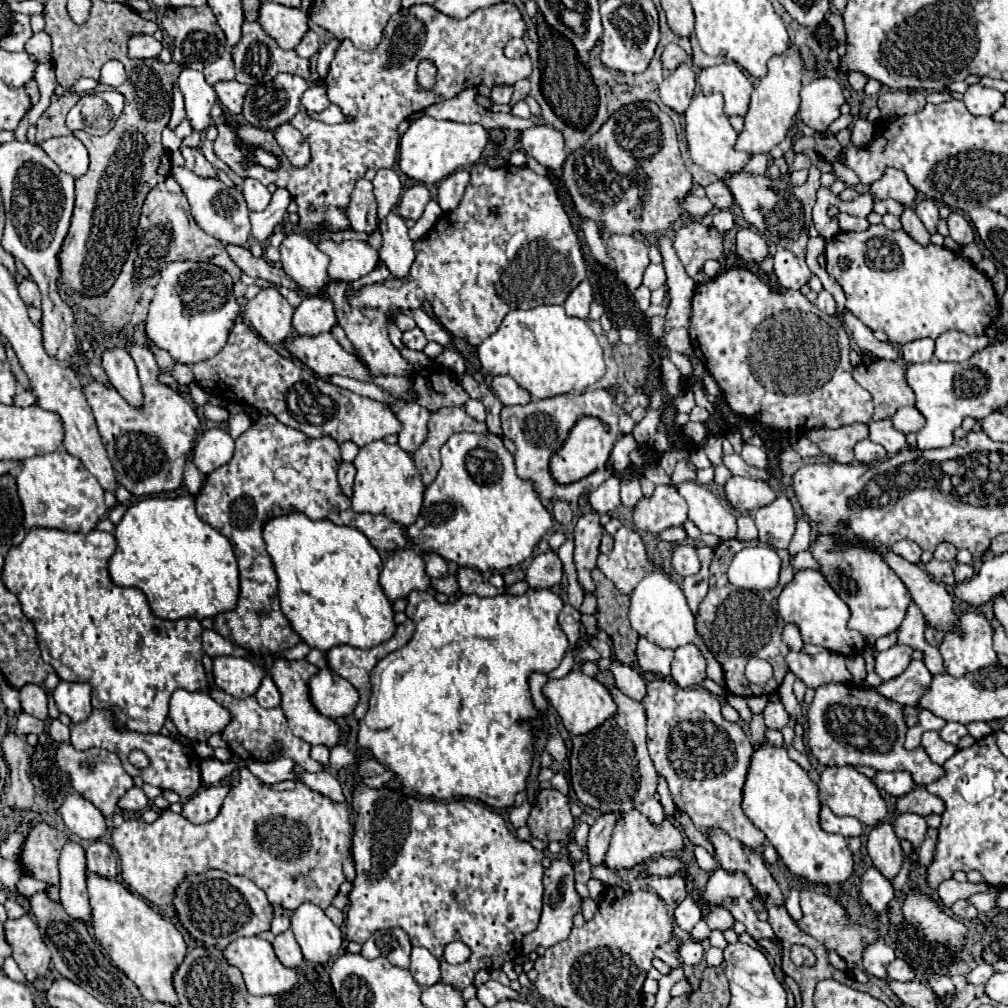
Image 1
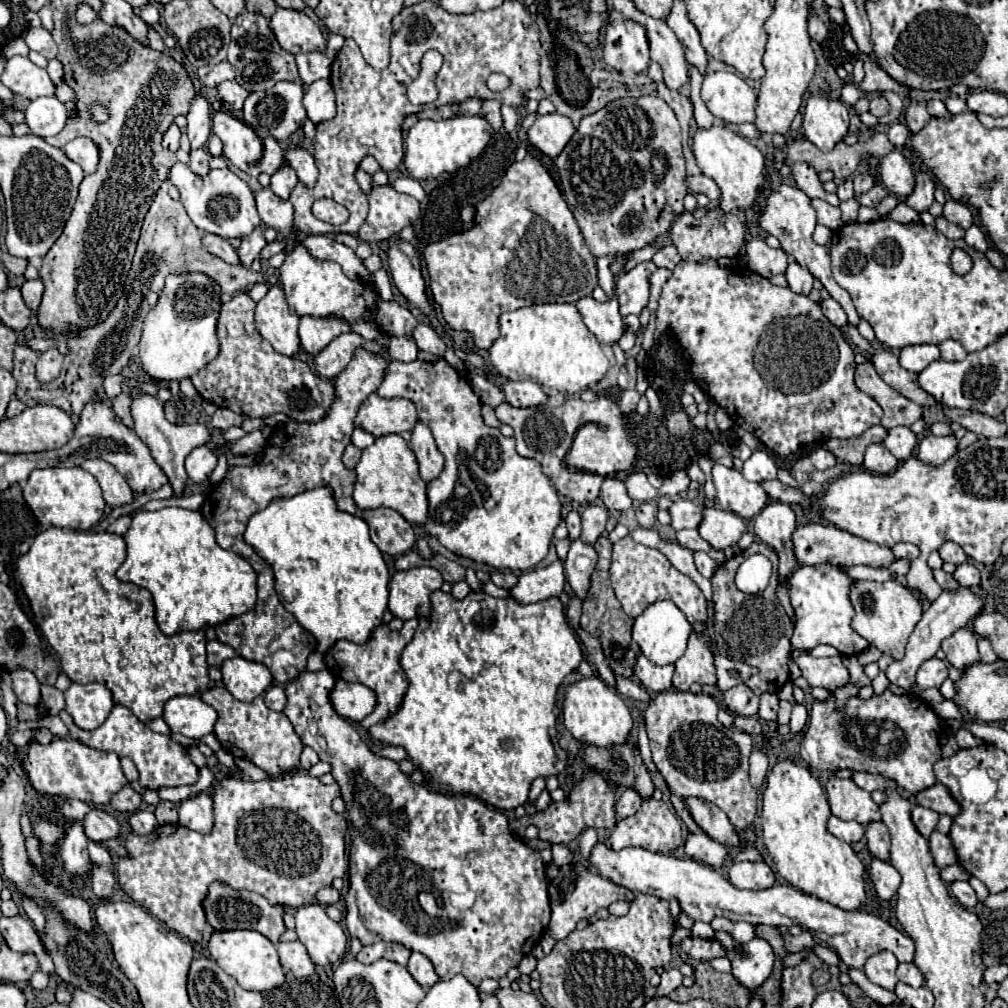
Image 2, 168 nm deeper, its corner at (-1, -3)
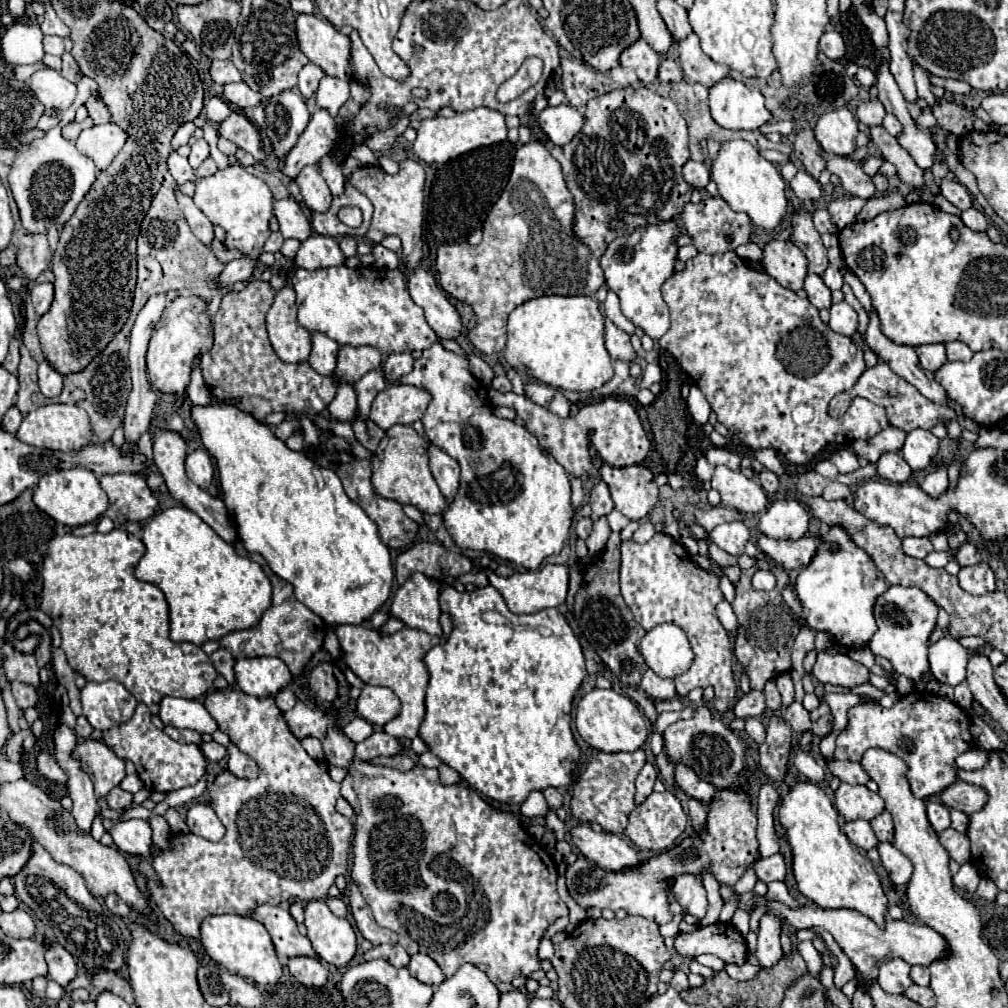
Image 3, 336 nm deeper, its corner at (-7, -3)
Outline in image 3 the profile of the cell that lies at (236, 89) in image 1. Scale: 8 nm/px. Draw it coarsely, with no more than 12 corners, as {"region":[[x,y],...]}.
{"region":[[225,85],[223,99],[249,109],[261,101],[249,85]]}

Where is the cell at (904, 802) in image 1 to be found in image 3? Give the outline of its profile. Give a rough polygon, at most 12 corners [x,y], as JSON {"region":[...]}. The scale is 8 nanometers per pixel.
{"region":[[957,779],[939,793],[949,809],[971,815],[985,805],[987,793]]}

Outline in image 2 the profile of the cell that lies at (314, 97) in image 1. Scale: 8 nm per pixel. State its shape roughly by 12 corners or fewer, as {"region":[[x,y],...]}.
{"region":[[329,79],[313,81],[303,97],[307,117],[317,125],[335,117]]}

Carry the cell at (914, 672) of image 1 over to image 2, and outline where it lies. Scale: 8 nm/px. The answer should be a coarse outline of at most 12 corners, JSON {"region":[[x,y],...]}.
{"region":[[931,657],[919,667],[913,693],[941,687],[947,661]]}

